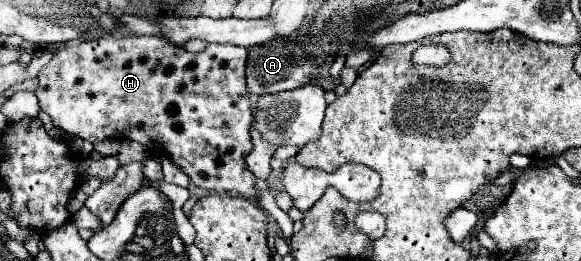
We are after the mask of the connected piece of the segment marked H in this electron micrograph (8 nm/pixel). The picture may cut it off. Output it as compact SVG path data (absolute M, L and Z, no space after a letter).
M103 36L99 40L89 40L89 42L73 42L55 52L51 62L41 68L39 78L39 88L35 90L35 96L39 98L39 106L43 112L47 112L53 120L53 126L61 128L63 132L71 136L79 136L89 140L91 144L97 144L107 138L119 138L119 140L135 140L143 144L145 148L157 146L161 152L173 160L173 164L185 172L191 180L191 184L203 188L203 190L213 190L213 192L229 192L229 194L239 194L243 198L253 198L259 200L259 192L255 186L255 176L253 172L245 166L245 154L253 150L251 138L249 138L249 126L251 126L251 110L249 110L249 92L247 92L247 82L245 82L245 64L247 64L247 50L241 46L231 46L231 44L209 44L203 52L191 54L185 48L175 48L163 38L157 36Z

